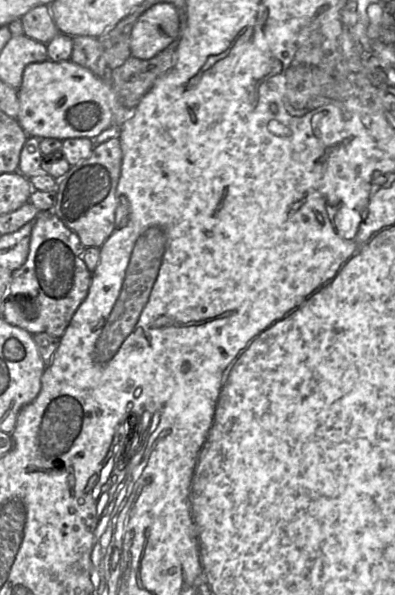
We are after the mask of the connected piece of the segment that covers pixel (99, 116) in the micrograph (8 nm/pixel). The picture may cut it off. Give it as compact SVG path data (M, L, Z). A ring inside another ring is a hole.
M46 60L28 64L18 89L19 112L17 121L28 136L36 138L56 138L61 141L68 138L93 139L112 124L113 88L109 80L103 80L71 60L53 62Z

